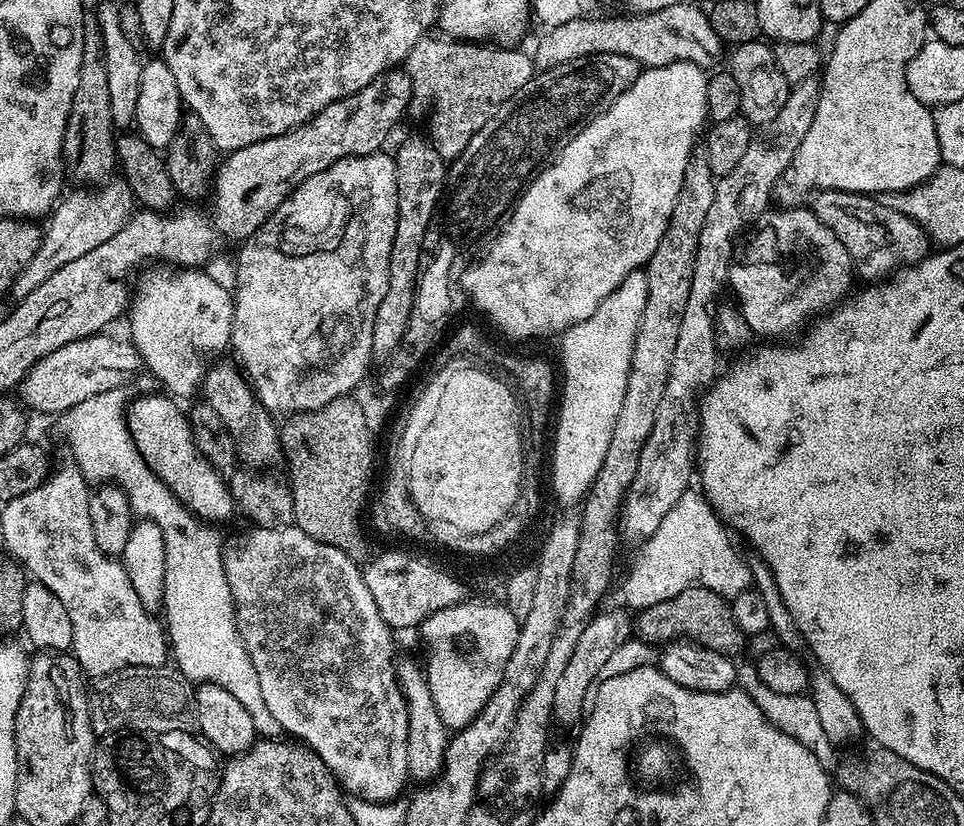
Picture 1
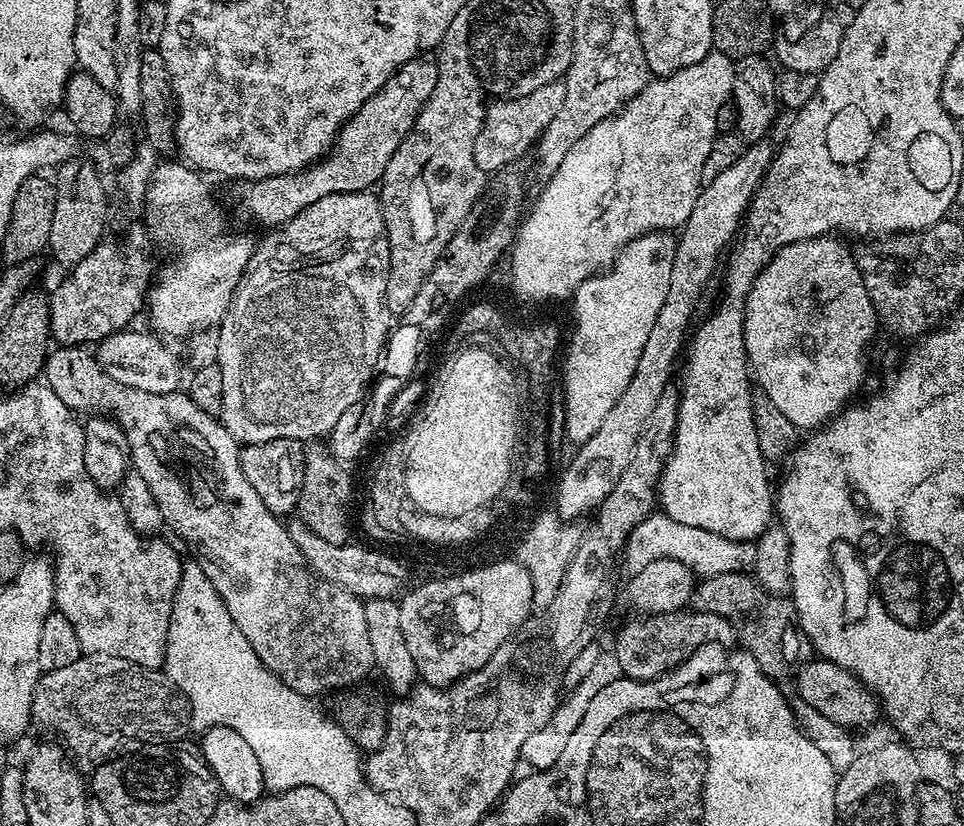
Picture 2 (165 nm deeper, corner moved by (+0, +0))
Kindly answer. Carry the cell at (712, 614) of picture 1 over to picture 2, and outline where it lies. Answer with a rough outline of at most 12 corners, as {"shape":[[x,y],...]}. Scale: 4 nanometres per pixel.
{"shape":[[746,572],[705,576],[691,611],[718,614],[771,680],[805,659],[788,596]]}

